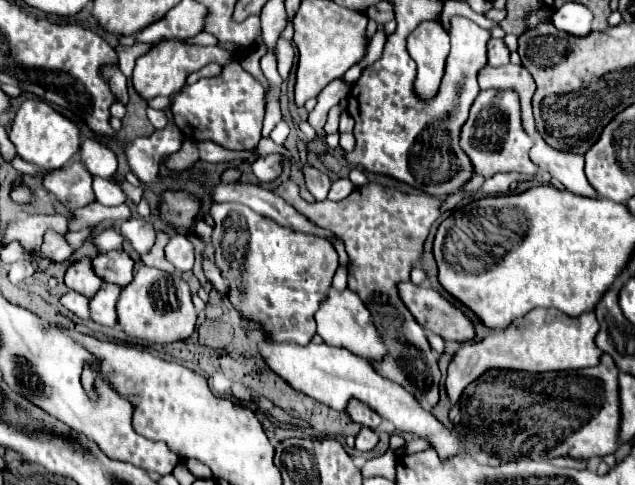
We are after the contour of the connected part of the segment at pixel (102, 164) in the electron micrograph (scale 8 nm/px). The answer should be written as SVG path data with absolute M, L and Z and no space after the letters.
M88 137L82 143L80 157L86 163L88 171L92 175L98 175L98 177L110 179L114 175L114 171L118 169L118 159L116 159L114 149L106 141L102 141L98 137Z

